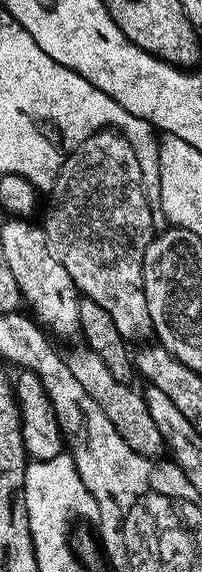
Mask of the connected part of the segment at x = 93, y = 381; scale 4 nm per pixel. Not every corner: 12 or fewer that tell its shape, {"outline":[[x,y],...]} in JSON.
{"outline":[[86,344],[67,351],[86,388],[134,452],[166,447],[139,389],[117,380]]}

